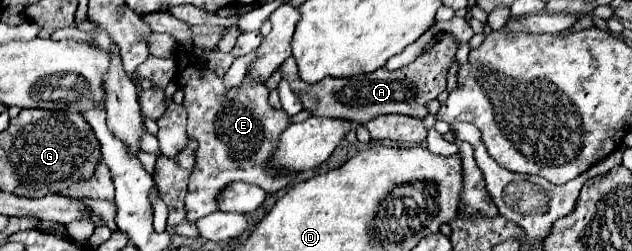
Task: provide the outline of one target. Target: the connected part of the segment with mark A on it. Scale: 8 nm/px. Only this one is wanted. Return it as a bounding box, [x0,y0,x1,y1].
[280,34,456,124]

